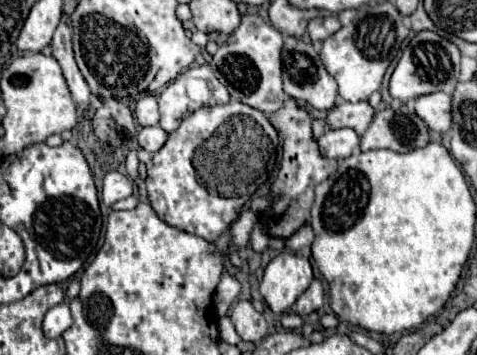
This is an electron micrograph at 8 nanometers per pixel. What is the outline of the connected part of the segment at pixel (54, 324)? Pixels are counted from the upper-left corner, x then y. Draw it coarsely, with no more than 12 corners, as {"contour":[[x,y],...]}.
{"contour":[[67,303],[45,313],[43,333],[49,339],[61,337],[71,327]]}

